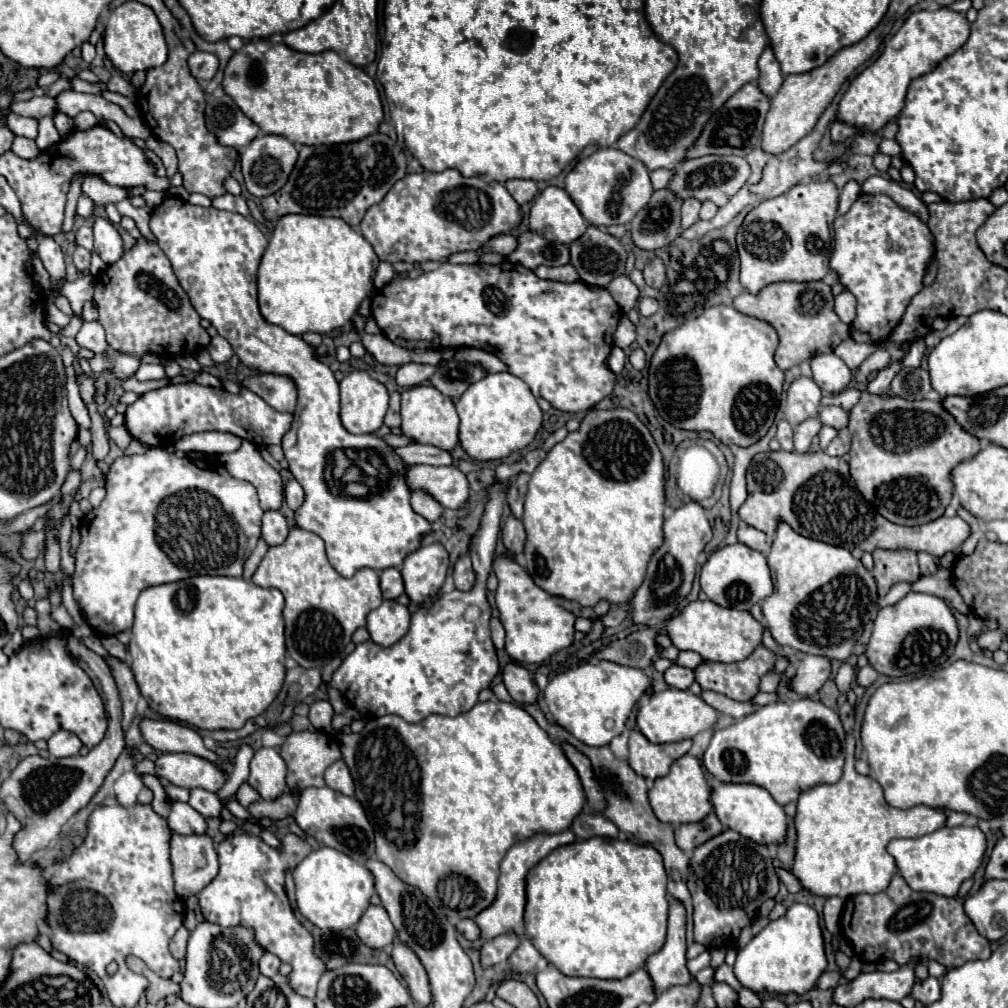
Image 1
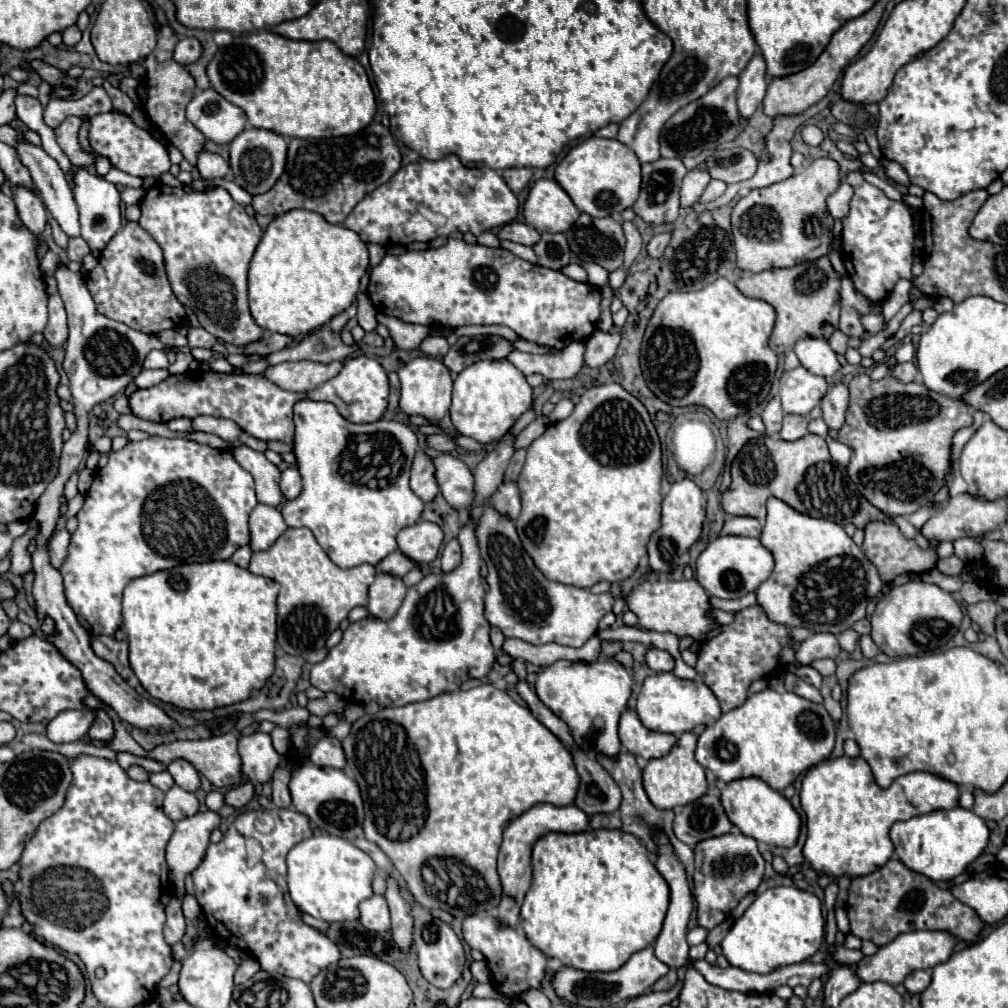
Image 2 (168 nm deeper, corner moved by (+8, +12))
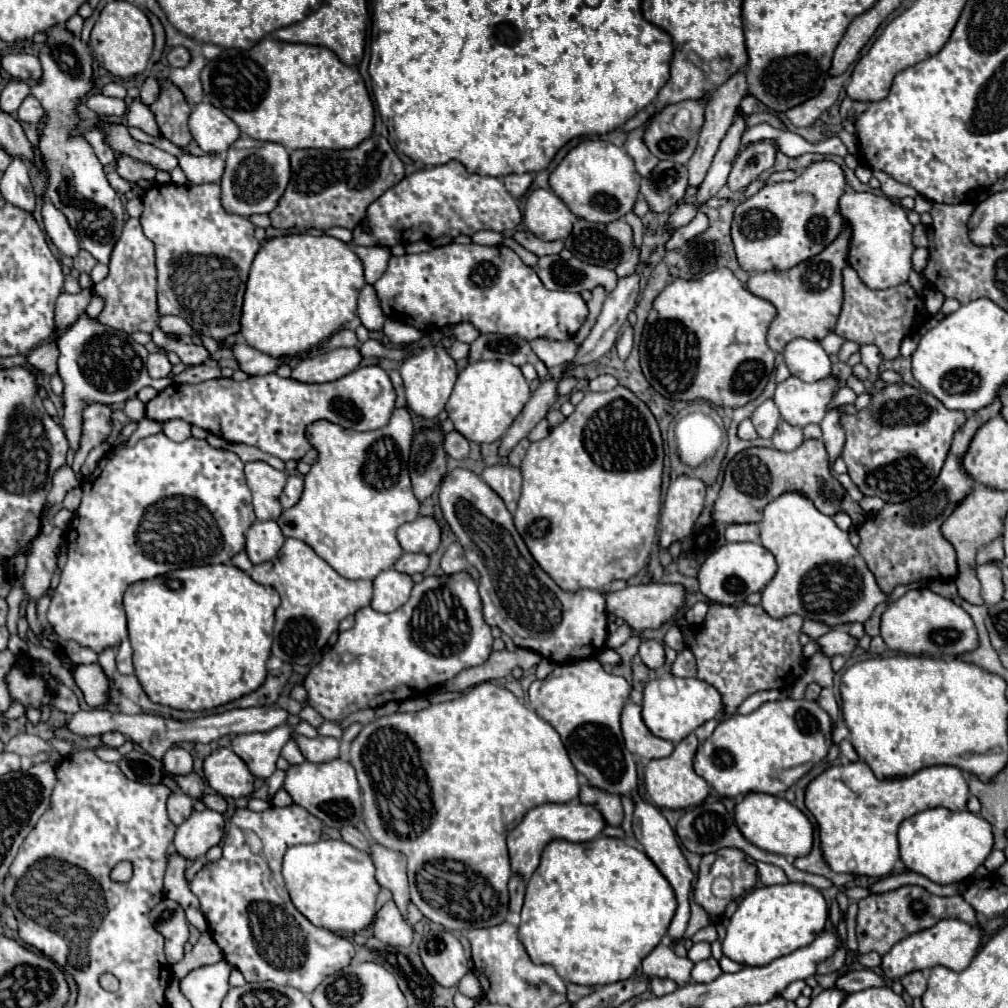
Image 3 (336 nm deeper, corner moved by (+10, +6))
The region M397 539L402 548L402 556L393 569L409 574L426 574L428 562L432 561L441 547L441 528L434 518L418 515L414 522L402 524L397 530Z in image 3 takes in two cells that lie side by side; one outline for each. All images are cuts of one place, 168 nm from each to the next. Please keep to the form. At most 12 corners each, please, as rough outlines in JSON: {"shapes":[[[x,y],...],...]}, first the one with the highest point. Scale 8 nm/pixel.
{"shapes":[[[418,515],[402,524],[397,539],[403,553],[440,552],[441,528]],[[402,553],[393,569],[409,574],[426,574],[426,554]]]}

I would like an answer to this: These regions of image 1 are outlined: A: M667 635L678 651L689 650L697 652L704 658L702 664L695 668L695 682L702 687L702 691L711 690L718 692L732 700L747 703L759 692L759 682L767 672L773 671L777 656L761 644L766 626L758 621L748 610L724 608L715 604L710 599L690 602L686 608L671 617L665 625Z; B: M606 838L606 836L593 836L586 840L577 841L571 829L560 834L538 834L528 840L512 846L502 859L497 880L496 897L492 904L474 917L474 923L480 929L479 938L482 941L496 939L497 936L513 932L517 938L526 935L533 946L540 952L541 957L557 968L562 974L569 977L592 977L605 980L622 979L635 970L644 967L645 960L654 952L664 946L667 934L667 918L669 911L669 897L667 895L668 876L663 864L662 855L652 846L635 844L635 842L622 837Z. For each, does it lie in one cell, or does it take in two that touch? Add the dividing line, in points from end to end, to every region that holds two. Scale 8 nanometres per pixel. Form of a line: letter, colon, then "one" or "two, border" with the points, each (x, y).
A: two, border (760, 643), (745, 659), (731, 662), (704, 661)
B: two, border (576, 841), (558, 845), (542, 857), (525, 875), (525, 903), (523, 912), (525, 934)

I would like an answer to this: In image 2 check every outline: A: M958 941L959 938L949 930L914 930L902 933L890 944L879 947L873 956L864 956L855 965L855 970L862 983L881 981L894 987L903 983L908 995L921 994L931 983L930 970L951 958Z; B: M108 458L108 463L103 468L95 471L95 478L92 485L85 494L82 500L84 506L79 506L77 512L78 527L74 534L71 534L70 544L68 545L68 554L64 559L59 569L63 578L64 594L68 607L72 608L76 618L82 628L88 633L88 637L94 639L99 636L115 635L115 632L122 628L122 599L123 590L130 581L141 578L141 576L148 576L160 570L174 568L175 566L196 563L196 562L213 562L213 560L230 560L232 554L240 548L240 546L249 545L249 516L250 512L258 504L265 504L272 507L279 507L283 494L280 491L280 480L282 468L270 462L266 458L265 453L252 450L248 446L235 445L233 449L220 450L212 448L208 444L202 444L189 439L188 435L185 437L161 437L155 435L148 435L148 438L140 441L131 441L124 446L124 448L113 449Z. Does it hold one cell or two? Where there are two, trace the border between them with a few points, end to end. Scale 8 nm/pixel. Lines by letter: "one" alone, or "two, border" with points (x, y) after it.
A: two, border (929, 970), (927, 968), (915, 969), (902, 980), (903, 982)
B: two, border (231, 450), (233, 458), (253, 479), (254, 492), (259, 503)

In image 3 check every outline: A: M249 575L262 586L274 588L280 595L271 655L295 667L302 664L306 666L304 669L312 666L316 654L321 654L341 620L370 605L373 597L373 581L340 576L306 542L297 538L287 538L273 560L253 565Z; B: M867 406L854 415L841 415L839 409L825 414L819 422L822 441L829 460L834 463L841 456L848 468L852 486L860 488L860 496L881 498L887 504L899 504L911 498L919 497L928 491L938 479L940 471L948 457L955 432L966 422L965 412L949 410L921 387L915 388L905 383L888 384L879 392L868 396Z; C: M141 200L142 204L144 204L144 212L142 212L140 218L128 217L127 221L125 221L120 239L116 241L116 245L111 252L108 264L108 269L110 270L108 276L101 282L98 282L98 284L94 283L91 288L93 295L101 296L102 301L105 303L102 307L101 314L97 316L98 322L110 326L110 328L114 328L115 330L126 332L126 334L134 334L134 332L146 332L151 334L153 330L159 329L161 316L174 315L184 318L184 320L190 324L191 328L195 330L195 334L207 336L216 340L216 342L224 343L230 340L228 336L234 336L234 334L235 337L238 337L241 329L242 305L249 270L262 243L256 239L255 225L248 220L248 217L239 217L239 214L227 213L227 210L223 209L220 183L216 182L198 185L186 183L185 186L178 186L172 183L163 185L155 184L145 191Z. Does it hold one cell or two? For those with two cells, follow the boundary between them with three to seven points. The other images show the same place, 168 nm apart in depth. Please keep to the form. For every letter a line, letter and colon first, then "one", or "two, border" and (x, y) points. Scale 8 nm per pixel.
A: one
B: two, border (841, 415), (840, 425), (844, 432), (841, 455)
C: two, border (139, 218), (138, 221), (142, 232), (154, 246), (157, 311), (161, 315)

